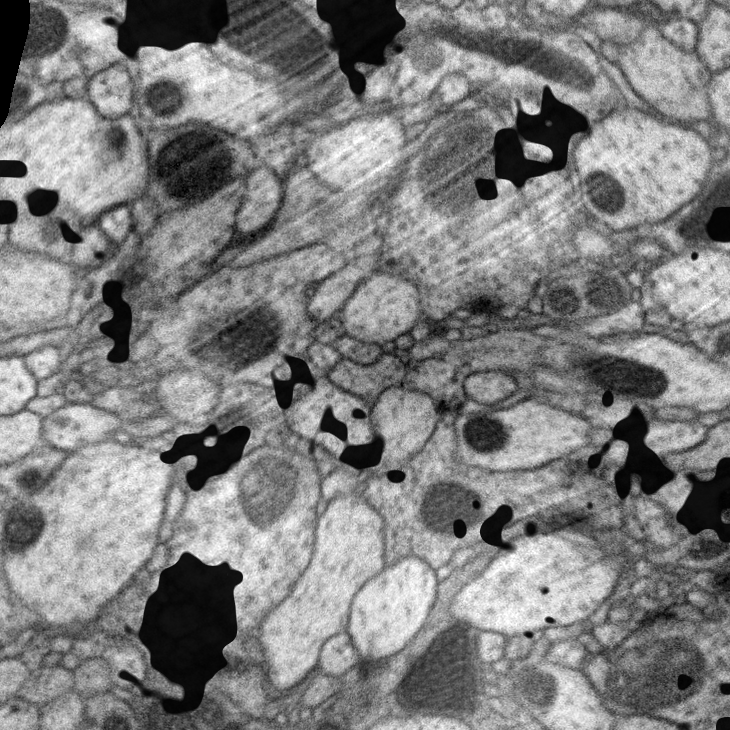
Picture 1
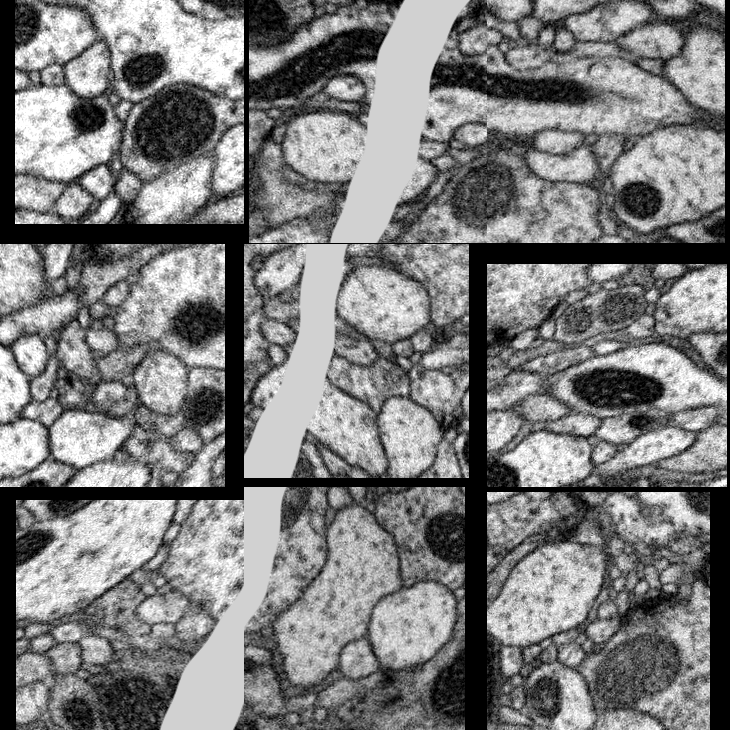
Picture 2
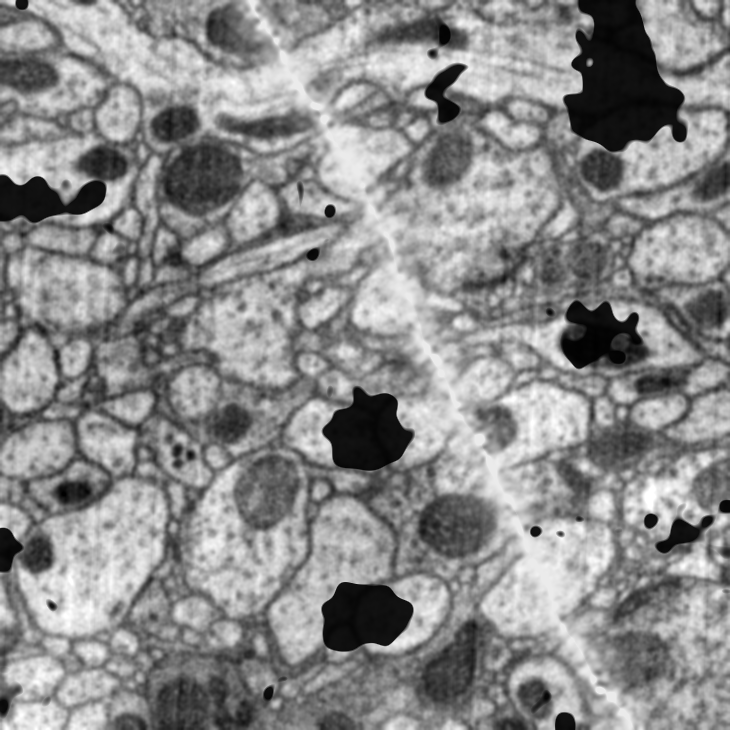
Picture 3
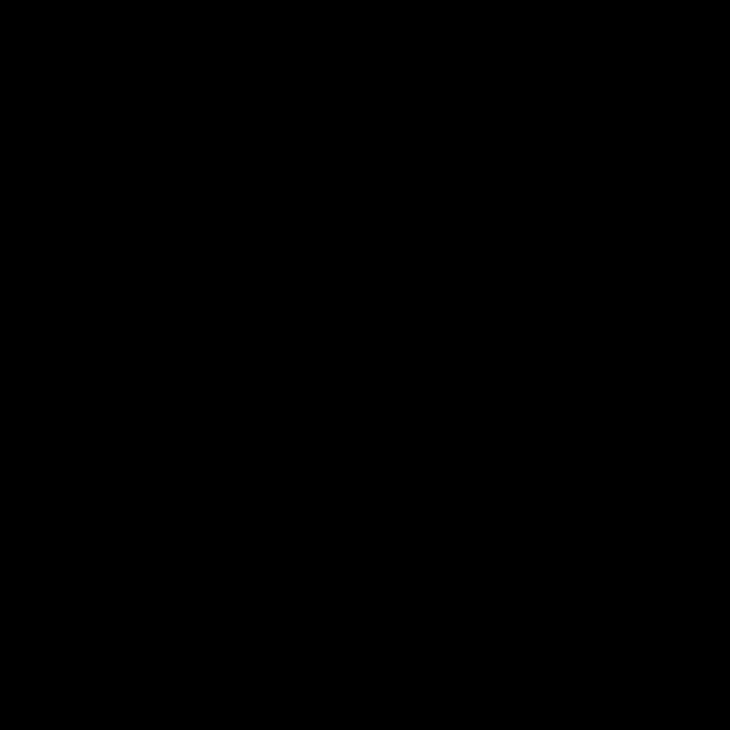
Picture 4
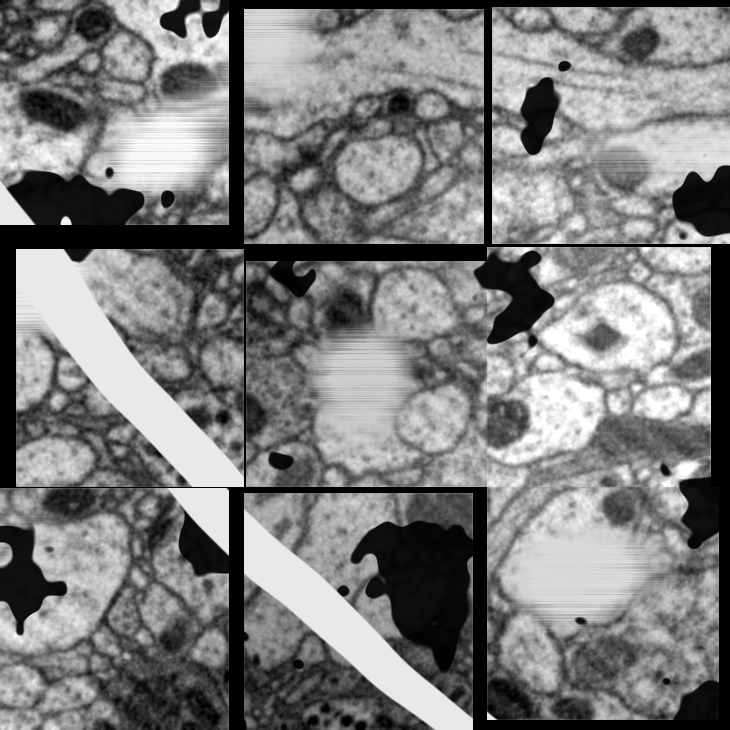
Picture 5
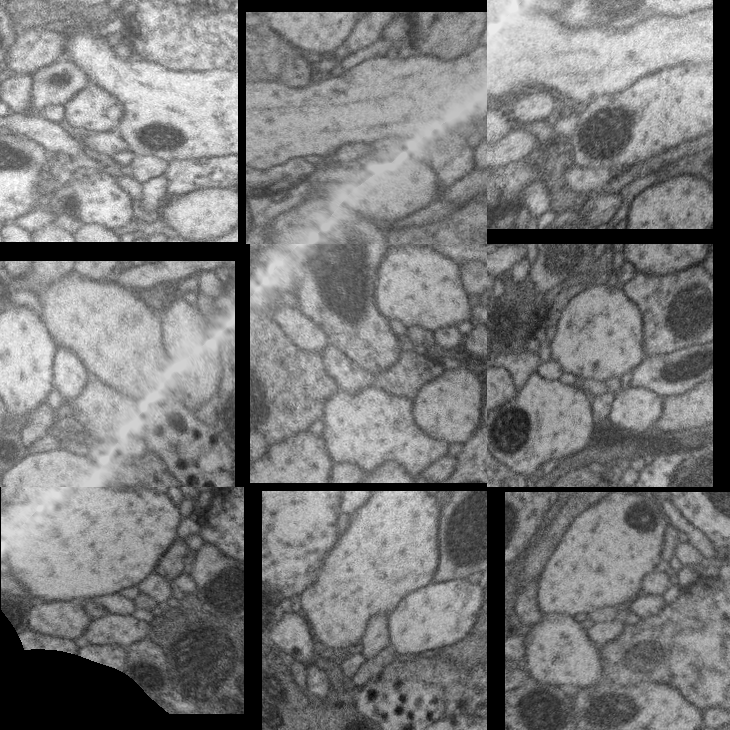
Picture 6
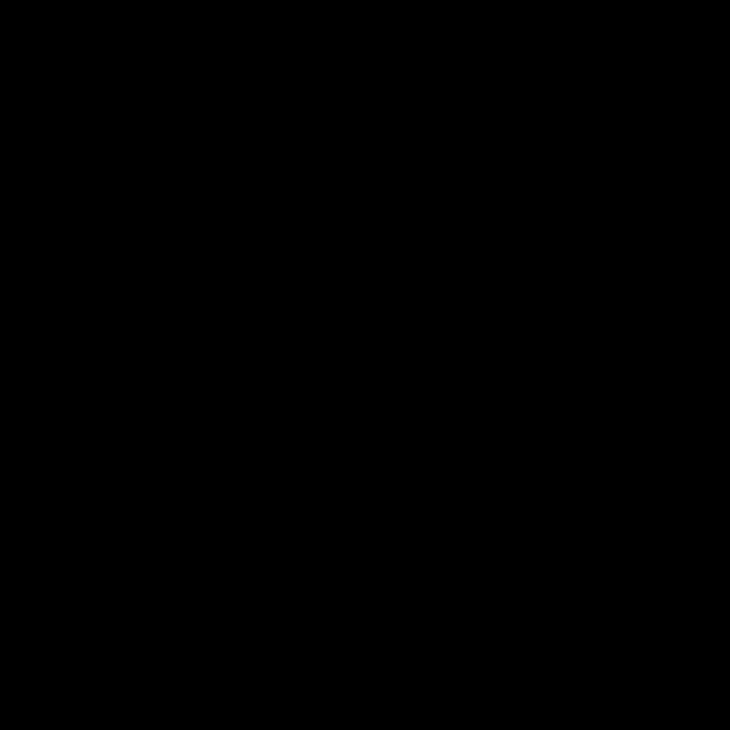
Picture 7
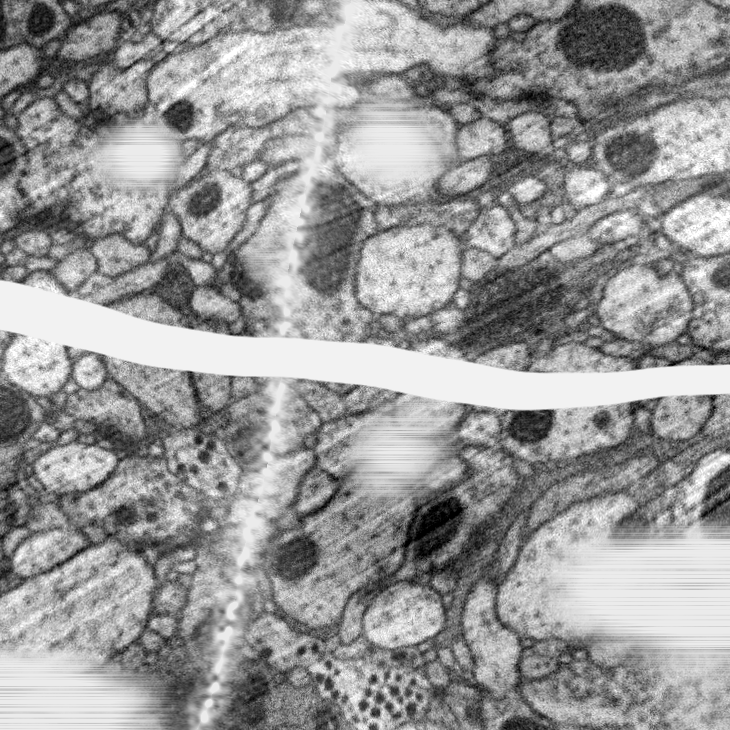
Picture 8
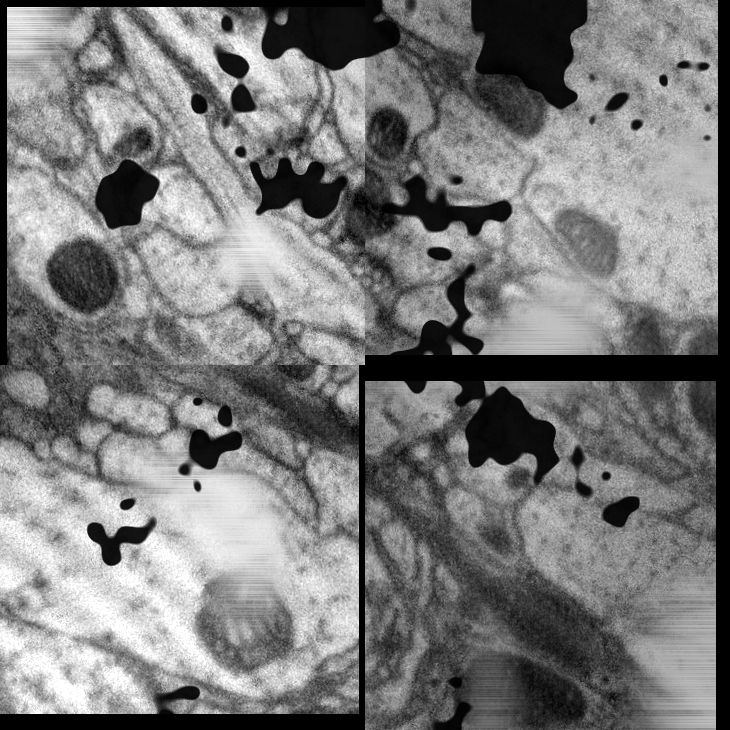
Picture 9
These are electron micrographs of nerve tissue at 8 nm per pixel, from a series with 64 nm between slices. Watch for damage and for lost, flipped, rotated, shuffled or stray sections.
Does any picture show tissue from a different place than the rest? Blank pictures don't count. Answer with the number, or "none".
9

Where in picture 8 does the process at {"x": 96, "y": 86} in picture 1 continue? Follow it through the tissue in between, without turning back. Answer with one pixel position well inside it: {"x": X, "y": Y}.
{"x": 111, "y": 91}

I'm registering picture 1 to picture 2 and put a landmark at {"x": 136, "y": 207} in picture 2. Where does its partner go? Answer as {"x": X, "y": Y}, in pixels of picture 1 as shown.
{"x": 156, "y": 253}

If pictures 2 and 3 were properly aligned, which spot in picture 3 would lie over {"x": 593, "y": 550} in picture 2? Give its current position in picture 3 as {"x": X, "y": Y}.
{"x": 597, "y": 534}

